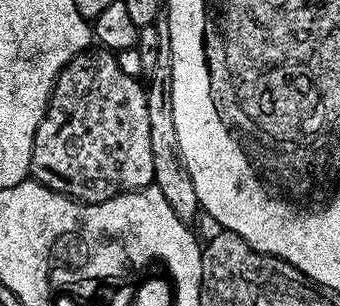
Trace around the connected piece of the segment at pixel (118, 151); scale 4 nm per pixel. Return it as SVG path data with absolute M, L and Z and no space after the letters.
M94 46L81 52L56 78L44 118L36 130L32 146L30 176L52 191L81 204L99 204L125 192L139 192L154 182L152 137L148 126L148 102L142 80L128 78L120 70L115 53Z

